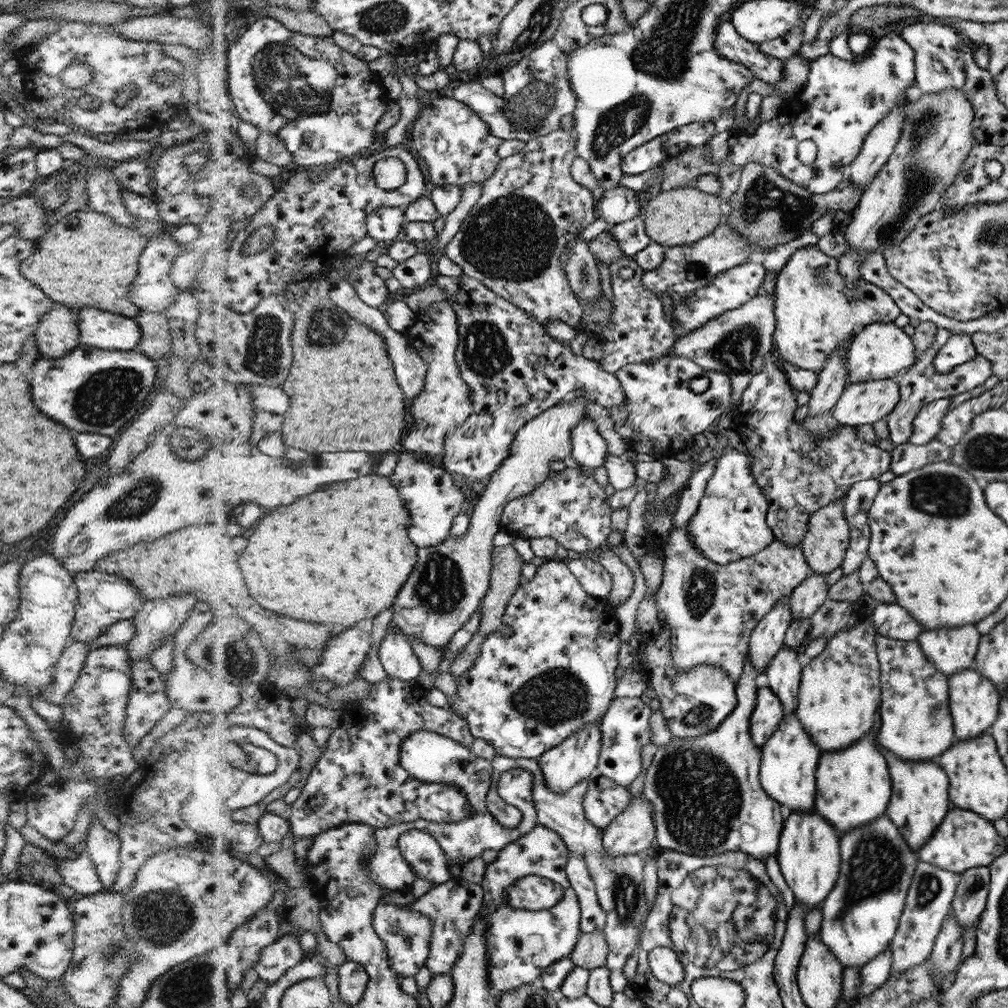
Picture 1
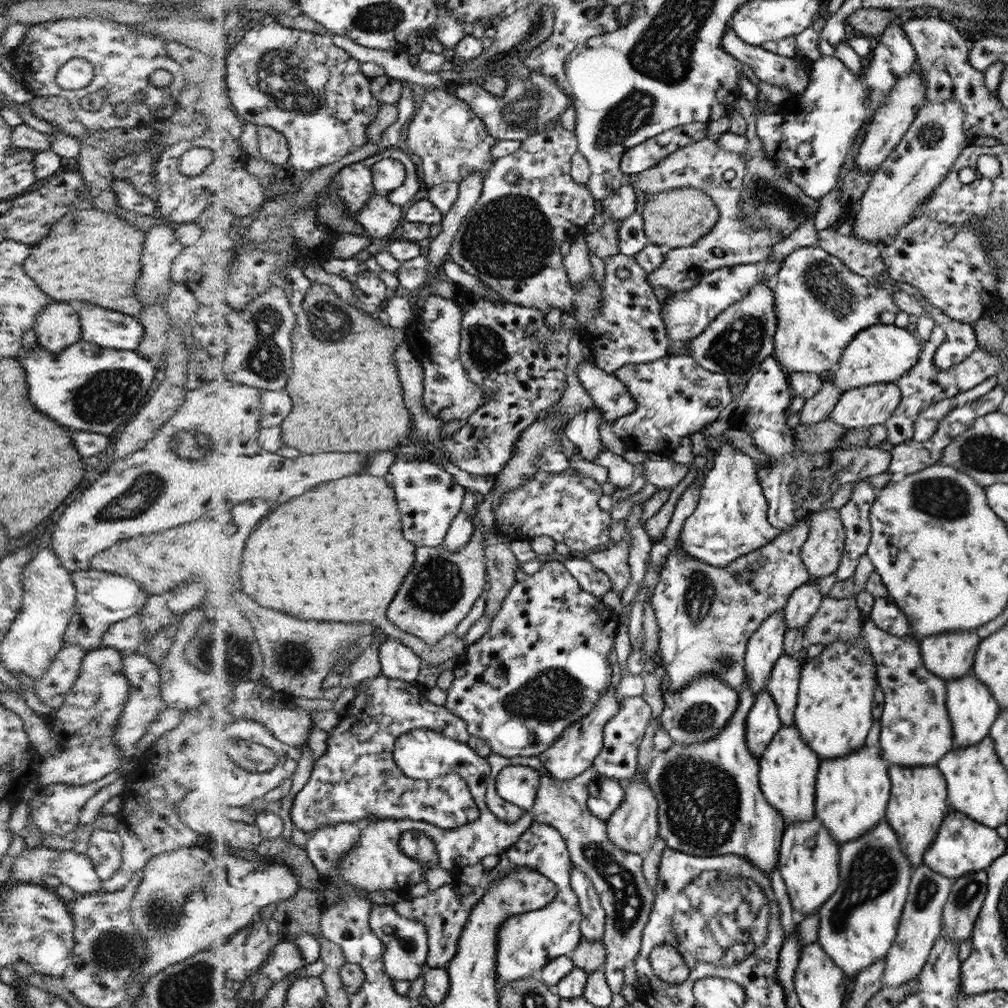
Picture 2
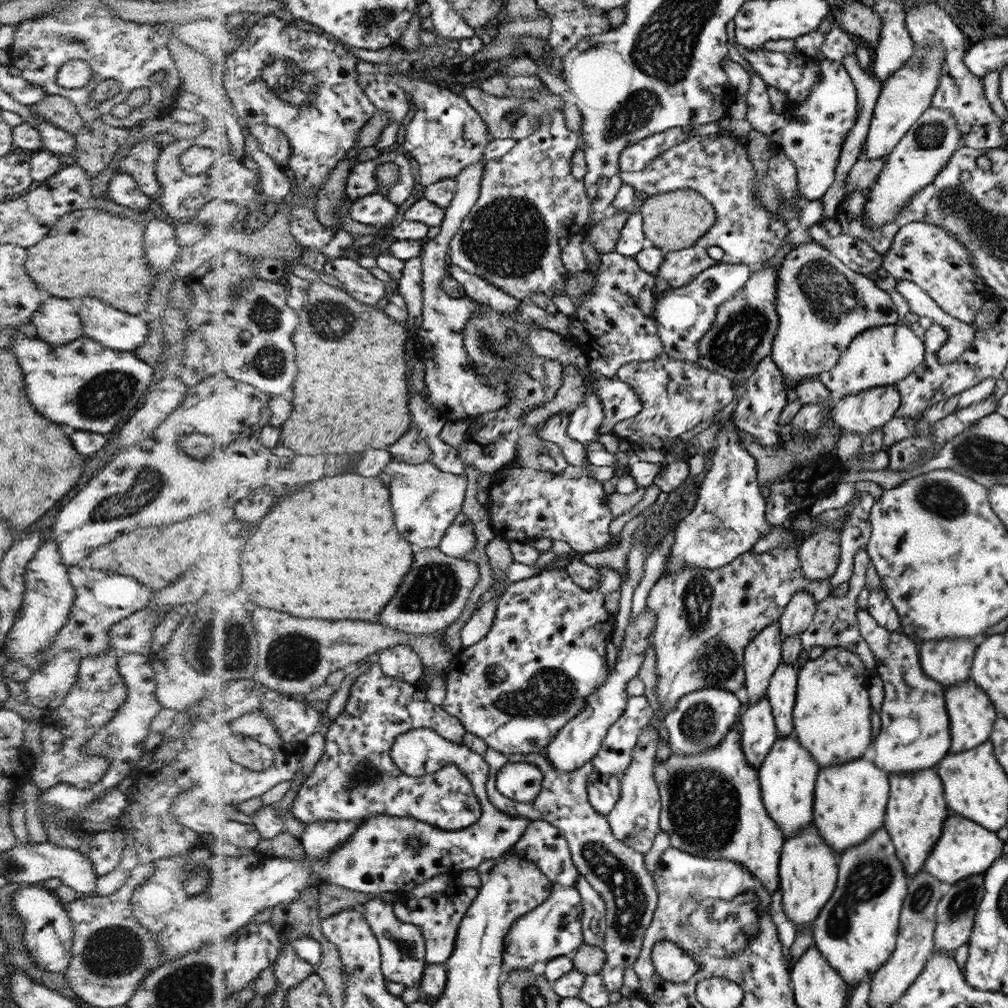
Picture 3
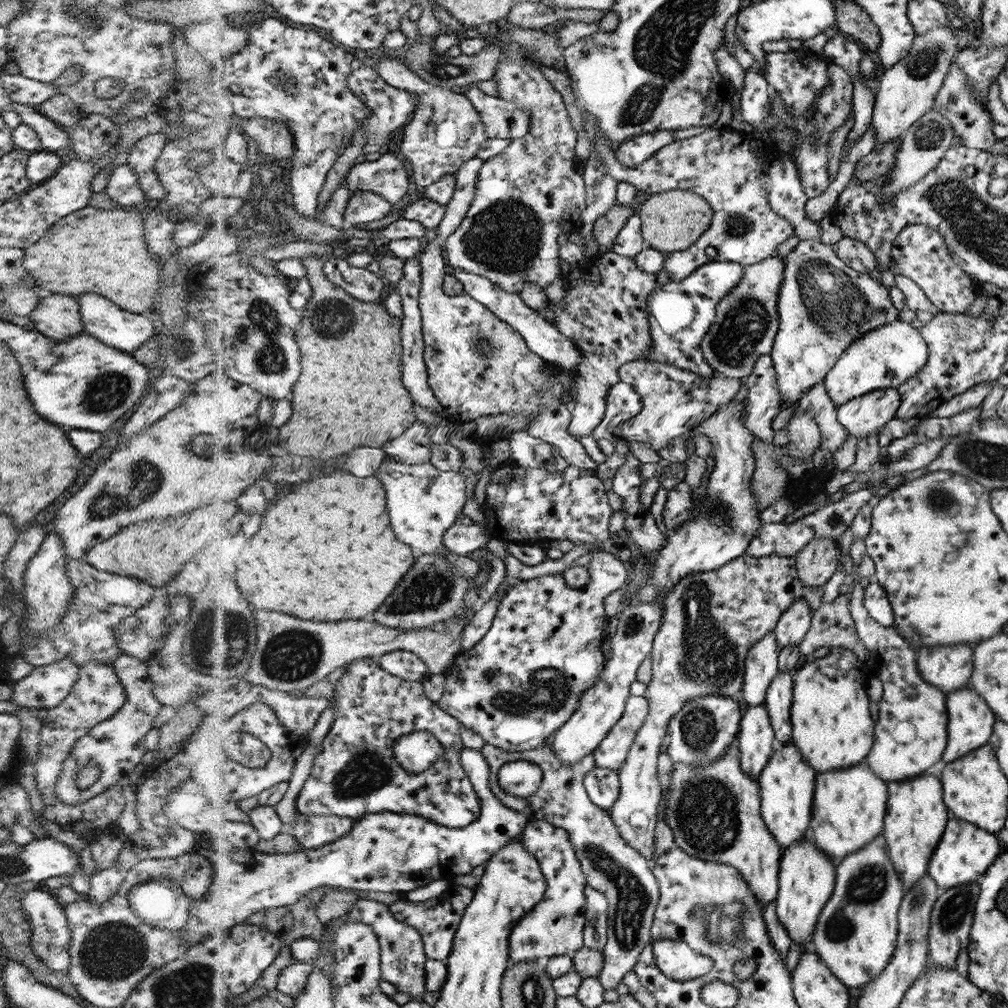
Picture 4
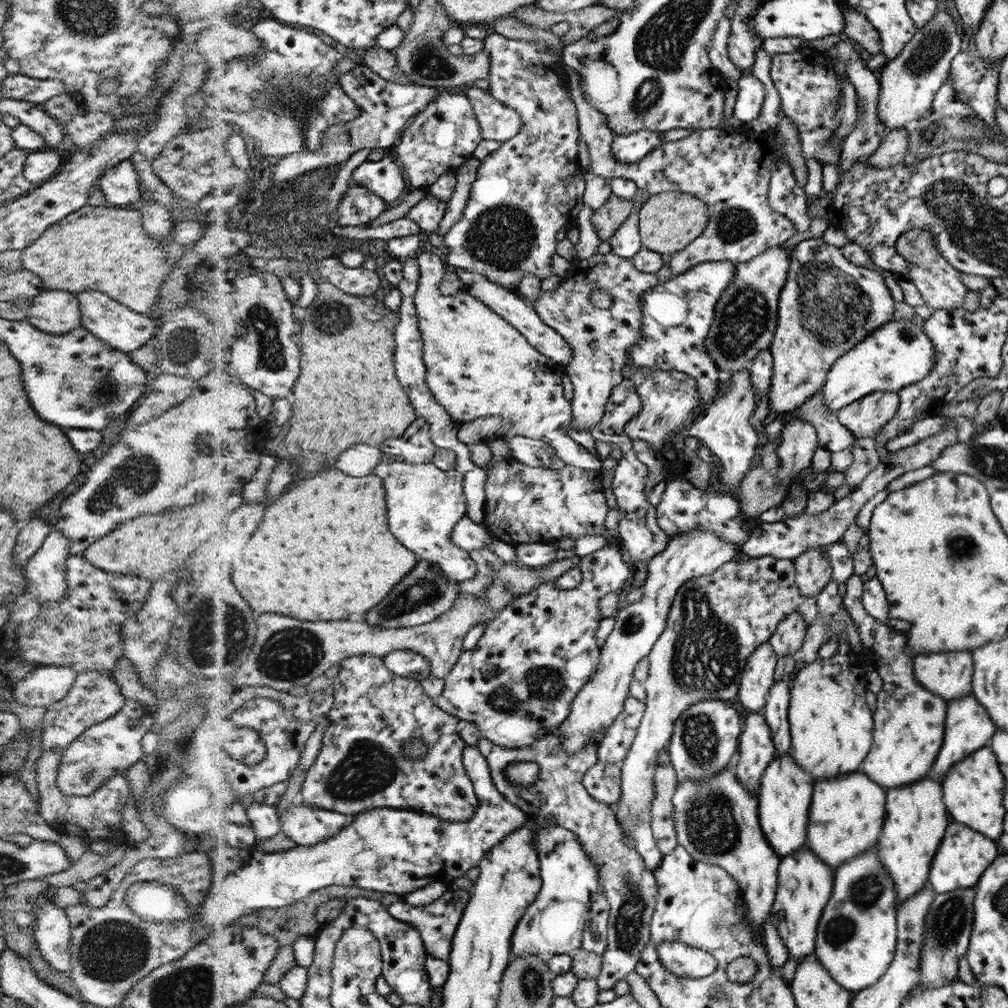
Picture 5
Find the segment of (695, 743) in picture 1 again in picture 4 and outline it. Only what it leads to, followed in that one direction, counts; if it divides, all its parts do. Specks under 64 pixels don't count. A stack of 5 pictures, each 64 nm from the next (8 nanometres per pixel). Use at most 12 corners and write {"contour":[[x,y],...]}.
{"contour":[[734,746],[673,763],[675,846],[733,866],[766,908],[781,844]]}

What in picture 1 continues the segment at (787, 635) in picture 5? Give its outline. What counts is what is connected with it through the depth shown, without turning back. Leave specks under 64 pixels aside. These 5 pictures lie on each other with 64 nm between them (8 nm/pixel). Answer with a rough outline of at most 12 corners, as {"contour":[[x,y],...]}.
{"contour":[[822,574],[789,595],[793,618],[814,615],[829,598]]}

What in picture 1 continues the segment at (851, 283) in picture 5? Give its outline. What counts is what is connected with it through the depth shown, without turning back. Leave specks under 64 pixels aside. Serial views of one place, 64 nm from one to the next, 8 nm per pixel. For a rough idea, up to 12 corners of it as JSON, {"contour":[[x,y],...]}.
{"contour":[[801,247],[778,273],[776,354],[822,371],[858,330],[901,308]]}

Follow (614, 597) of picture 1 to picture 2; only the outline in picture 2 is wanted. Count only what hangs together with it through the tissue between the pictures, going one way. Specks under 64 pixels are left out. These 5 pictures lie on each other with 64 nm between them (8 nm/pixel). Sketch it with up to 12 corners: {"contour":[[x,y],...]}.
{"contour":[[630,537],[582,556],[619,595],[630,582]]}

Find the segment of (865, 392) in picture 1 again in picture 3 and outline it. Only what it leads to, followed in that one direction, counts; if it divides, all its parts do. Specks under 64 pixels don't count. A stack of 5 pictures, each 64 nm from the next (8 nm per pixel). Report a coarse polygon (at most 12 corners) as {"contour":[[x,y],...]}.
{"contour":[[895,385],[837,401],[831,418],[843,432],[866,437],[900,406]]}

